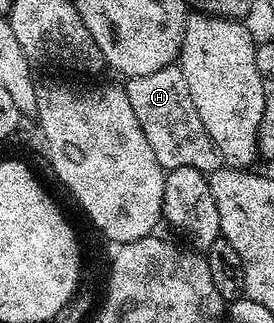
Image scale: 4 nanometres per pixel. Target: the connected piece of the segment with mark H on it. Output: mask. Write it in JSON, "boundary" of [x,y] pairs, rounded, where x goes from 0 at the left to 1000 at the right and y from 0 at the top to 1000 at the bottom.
{"boundary":[[[650,201],[569,214],[569,226],[526,226],[526,238],[464,241],[453,272],[511,399],[569,474],[569,498],[606,529],[697,517],[763,536],[814,514],[796,464],[774,449],[774,424],[759,424],[745,399],[745,375],[730,375],[730,350],[715,350],[715,325],[701,325],[686,251],[672,251],[672,226]]]}

